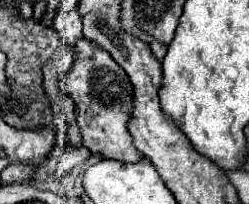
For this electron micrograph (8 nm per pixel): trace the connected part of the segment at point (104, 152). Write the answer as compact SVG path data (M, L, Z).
M80 38L76 42L74 64L64 78L64 84L66 94L74 100L74 114L82 134L82 144L104 158L138 162L140 154L132 144L132 136L126 128L132 112L132 84L114 58L104 48L92 44L86 38Z

